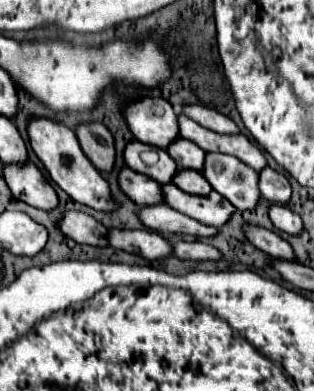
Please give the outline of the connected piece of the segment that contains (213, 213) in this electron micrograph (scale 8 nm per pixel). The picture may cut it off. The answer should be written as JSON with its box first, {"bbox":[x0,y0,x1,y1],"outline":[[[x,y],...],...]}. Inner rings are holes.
{"bbox":[163,183,235,227],"outline":[[[173,183],[163,185],[163,203],[203,225],[213,227],[221,227],[235,211],[235,207],[231,207],[231,203],[227,203],[227,199],[223,199],[217,191],[211,191],[205,197],[187,195],[185,191],[179,191],[179,187],[175,187]]]}

